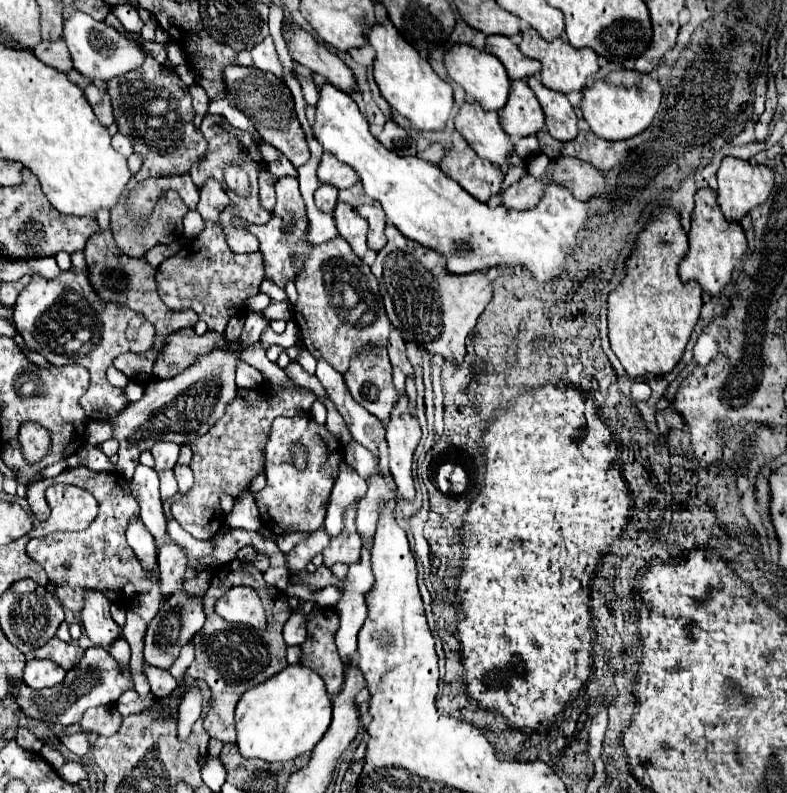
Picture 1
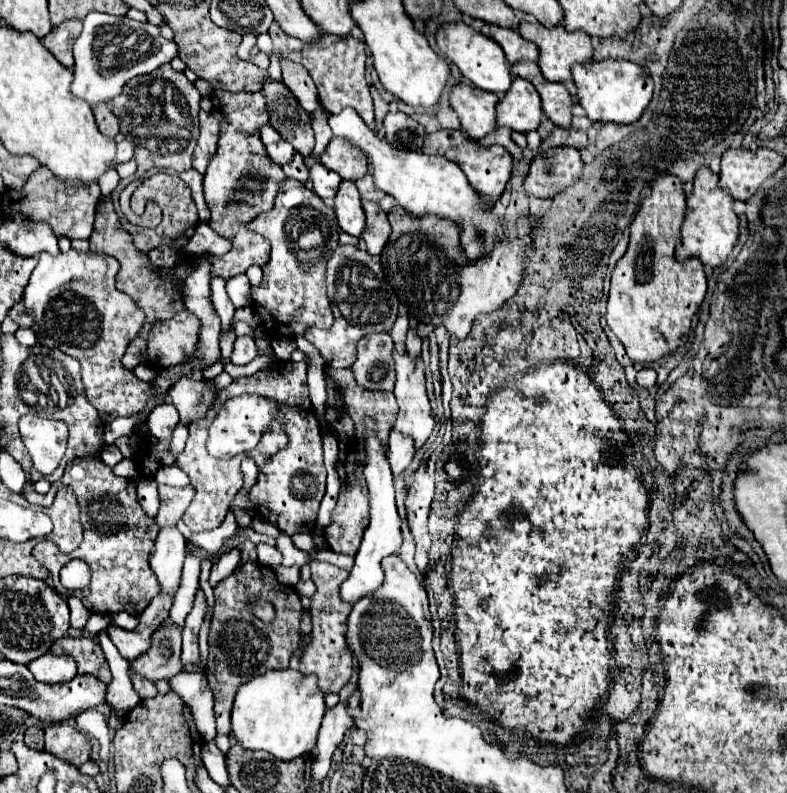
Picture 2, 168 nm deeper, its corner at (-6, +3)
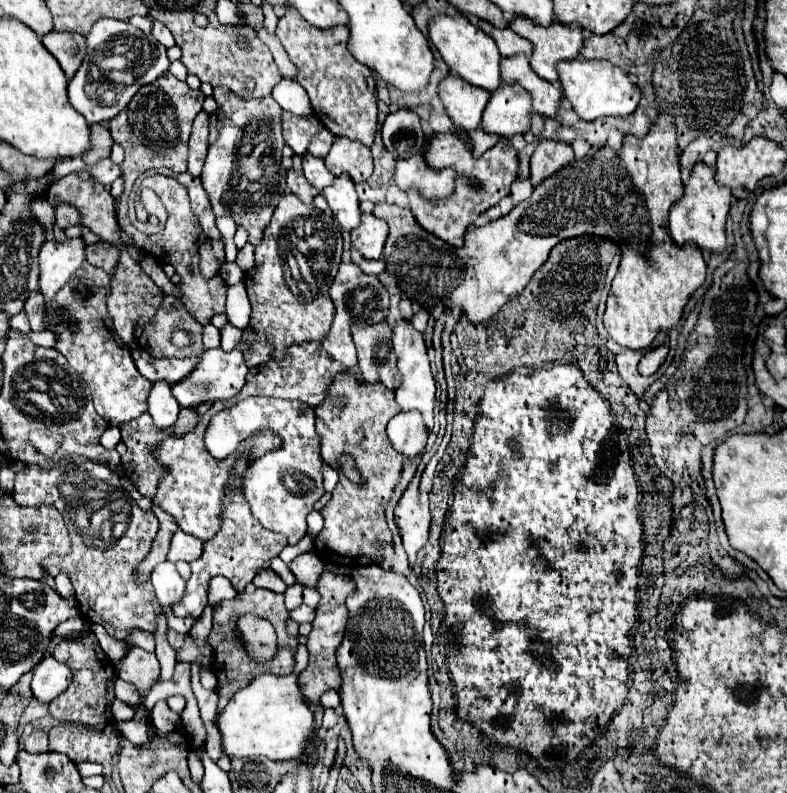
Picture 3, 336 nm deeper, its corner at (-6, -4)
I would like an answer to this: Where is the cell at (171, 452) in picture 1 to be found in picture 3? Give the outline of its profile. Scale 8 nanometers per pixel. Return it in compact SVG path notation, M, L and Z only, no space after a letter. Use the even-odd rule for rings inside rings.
M156 381L152 385L150 397L148 397L148 405L150 405L150 415L154 417L154 423L160 429L168 429L176 423L178 419L178 411L180 405L176 401L176 397L170 393L172 385L166 381Z

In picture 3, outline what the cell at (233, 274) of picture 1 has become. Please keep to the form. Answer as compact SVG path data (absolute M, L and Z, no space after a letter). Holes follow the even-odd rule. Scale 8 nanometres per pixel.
M214 87L218 109L210 115L208 155L202 171L202 185L210 195L216 215L230 215L236 225L248 231L248 241L258 245L270 217L286 191L286 169L282 167L284 137L280 129L282 107L272 95L244 99L226 87Z

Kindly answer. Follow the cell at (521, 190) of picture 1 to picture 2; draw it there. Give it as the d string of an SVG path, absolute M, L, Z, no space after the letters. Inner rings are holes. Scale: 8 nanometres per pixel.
M548 148L534 156L530 172L524 178L524 190L528 196L554 198L574 186L582 178L582 172L584 162L576 148Z

